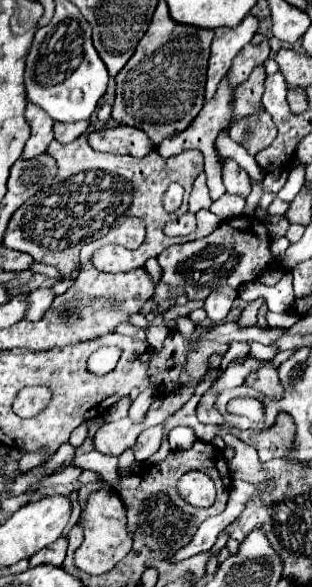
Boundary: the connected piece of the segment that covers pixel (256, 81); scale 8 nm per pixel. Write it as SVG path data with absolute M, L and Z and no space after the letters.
M256 66L256 70L250 74L246 82L238 86L238 98L234 98L234 114L230 122L238 122L242 118L252 116L258 108L262 108L262 86L264 86L266 72L262 66Z

